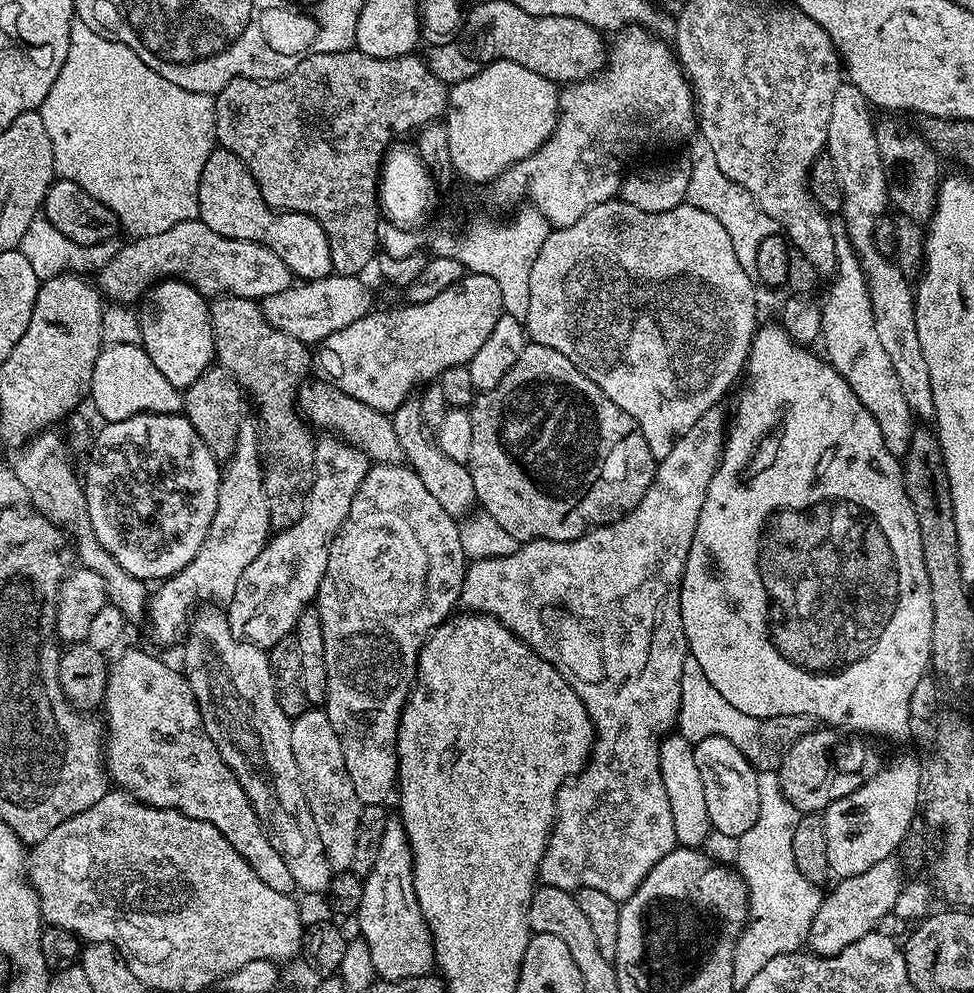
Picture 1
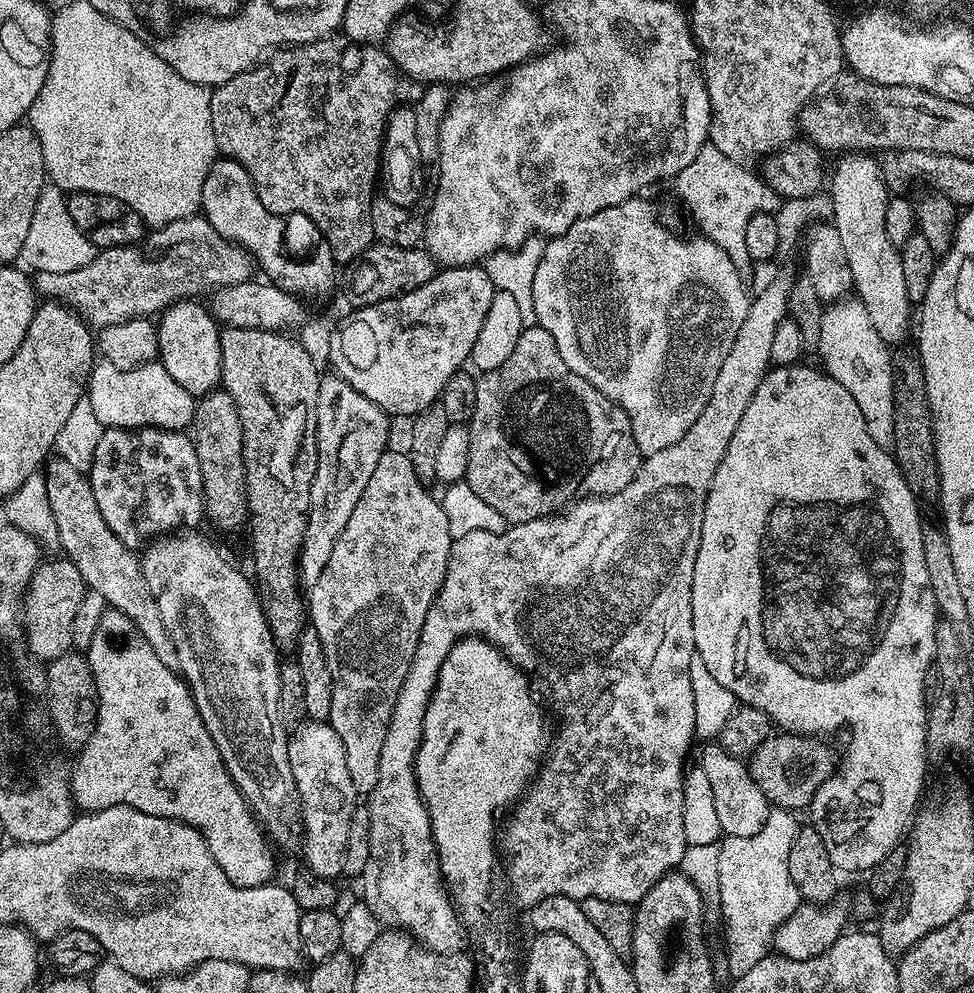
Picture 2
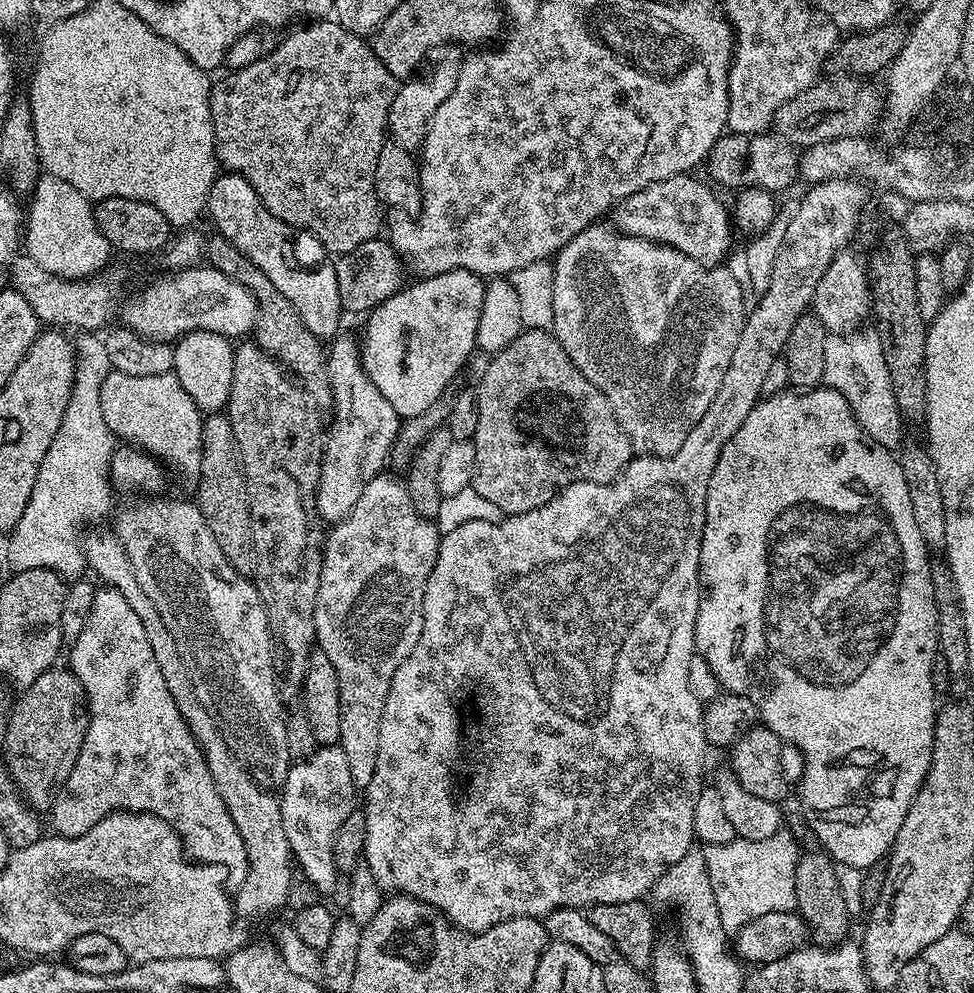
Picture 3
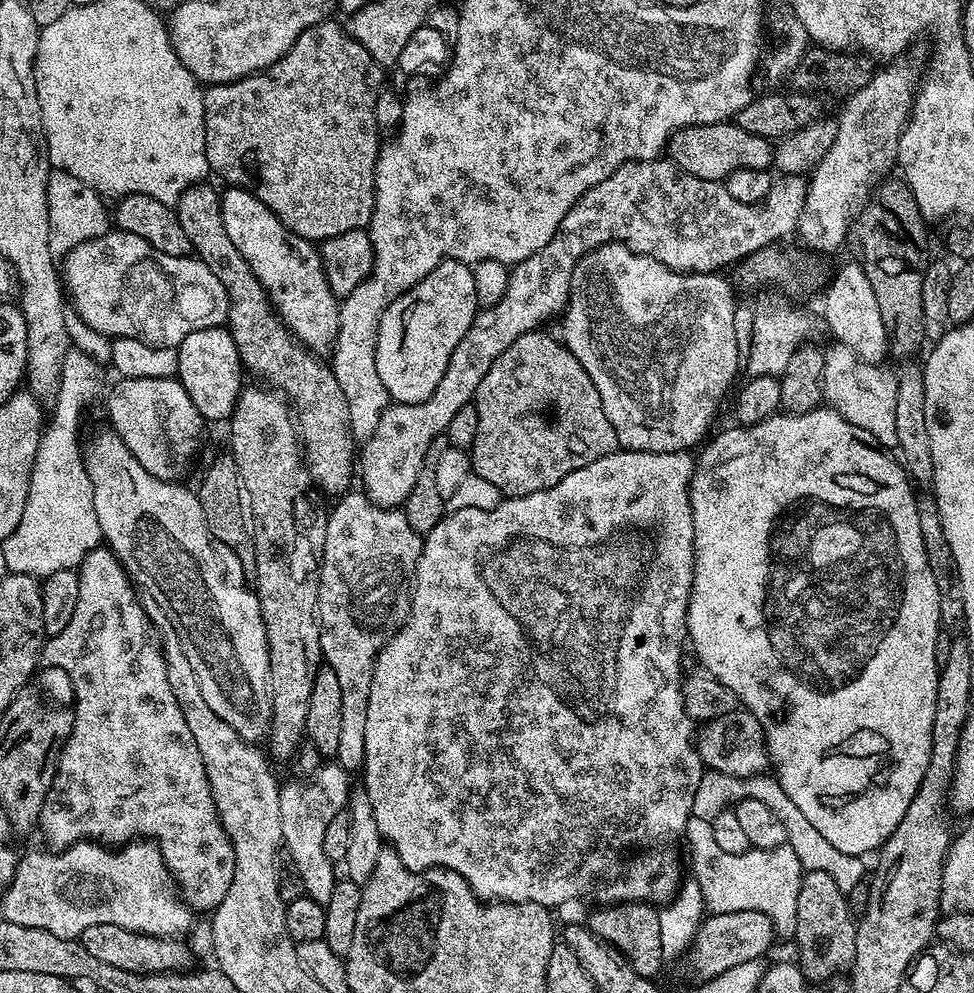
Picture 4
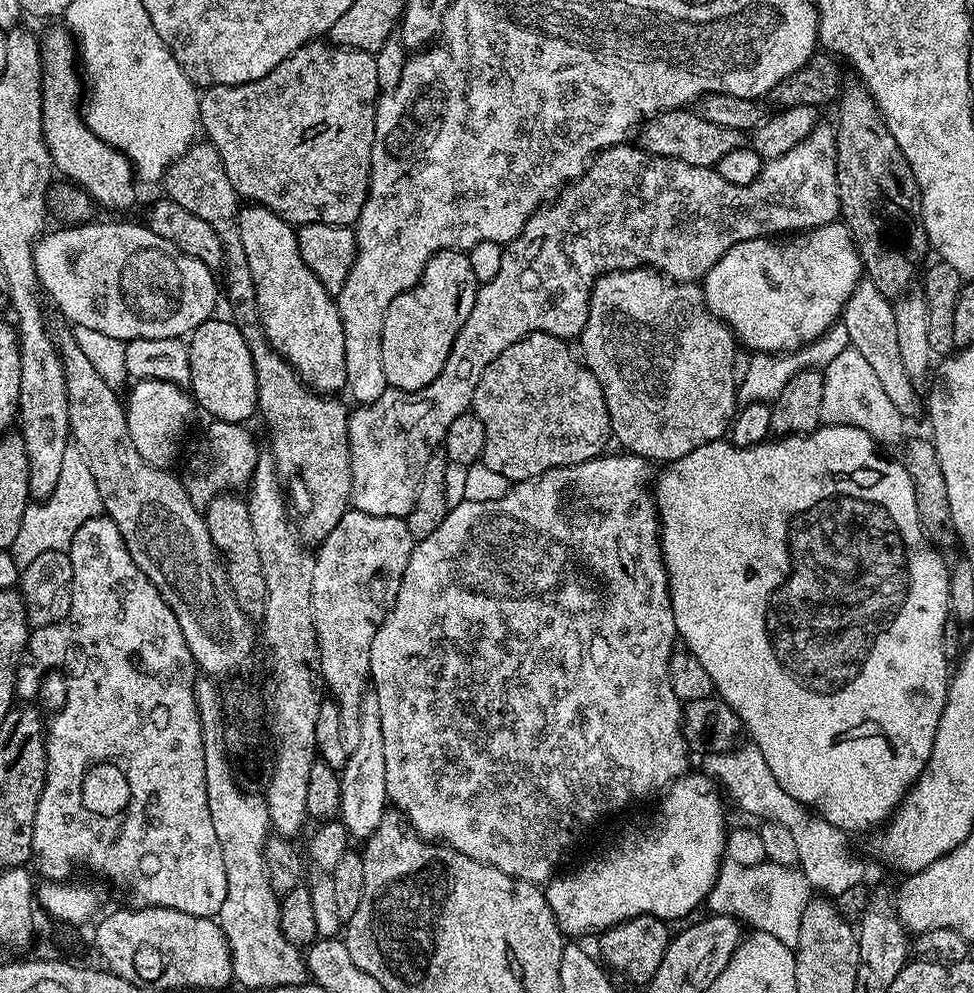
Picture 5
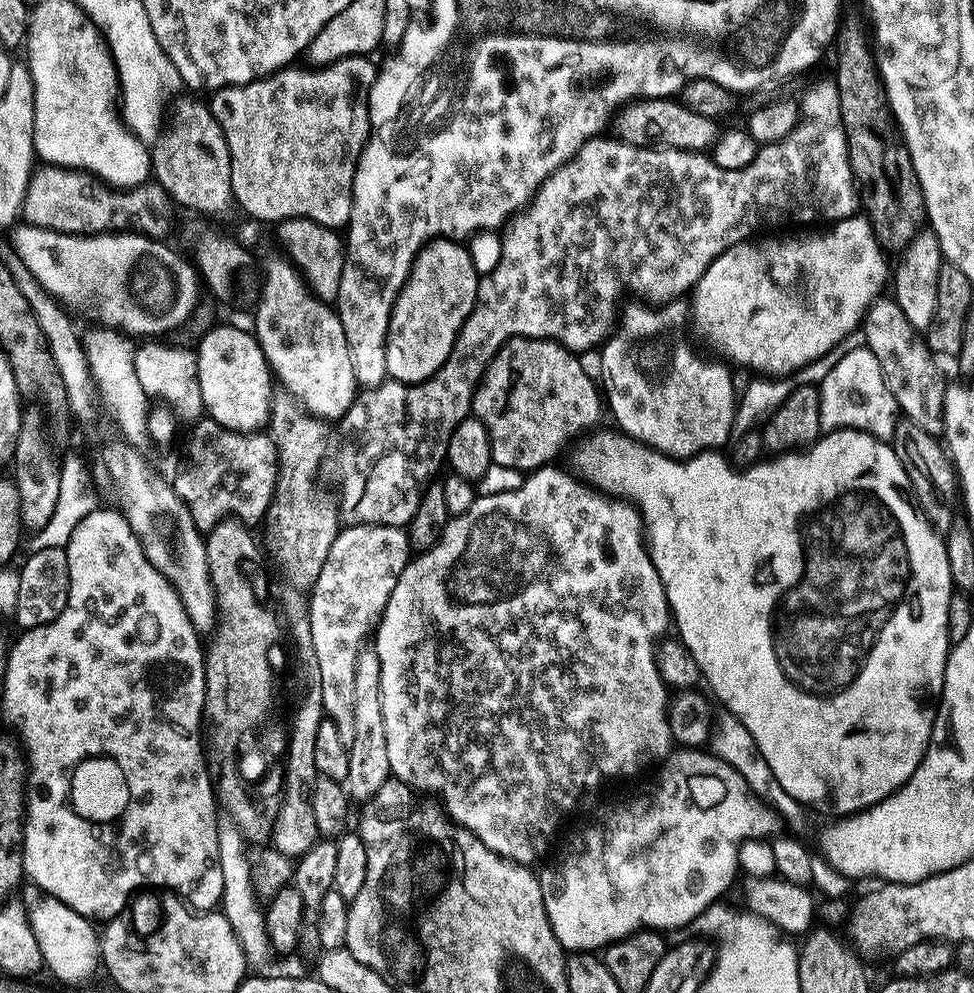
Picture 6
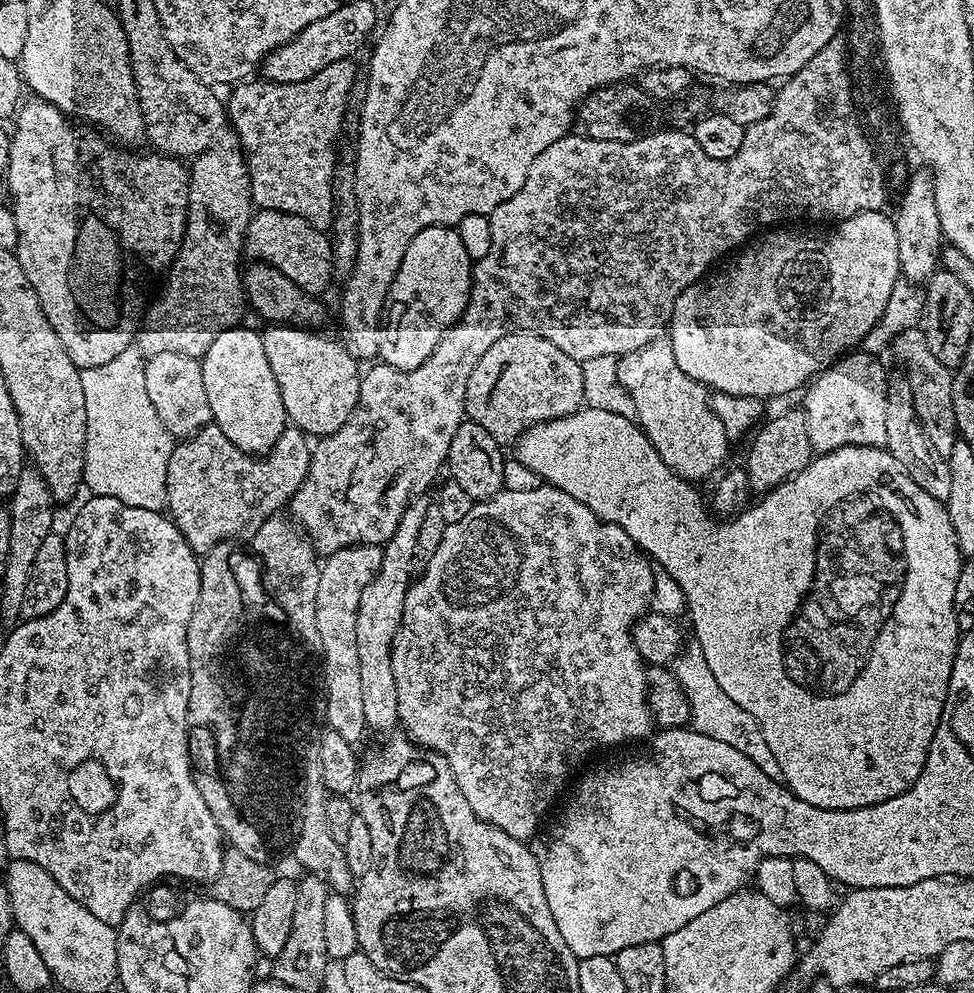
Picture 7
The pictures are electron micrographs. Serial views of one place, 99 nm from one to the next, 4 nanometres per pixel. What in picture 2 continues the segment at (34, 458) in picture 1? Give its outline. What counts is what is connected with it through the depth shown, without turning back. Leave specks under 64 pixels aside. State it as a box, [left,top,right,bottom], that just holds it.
[44,458,179,669]

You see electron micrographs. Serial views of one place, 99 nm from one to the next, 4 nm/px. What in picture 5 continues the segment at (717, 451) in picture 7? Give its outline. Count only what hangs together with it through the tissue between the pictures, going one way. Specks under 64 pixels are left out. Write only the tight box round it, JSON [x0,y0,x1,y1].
[578,266,738,462]

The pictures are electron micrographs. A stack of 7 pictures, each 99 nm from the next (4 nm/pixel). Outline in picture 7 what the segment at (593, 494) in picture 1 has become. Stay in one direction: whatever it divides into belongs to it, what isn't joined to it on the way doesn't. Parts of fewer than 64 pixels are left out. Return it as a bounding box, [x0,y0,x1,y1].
[465,332,583,446]

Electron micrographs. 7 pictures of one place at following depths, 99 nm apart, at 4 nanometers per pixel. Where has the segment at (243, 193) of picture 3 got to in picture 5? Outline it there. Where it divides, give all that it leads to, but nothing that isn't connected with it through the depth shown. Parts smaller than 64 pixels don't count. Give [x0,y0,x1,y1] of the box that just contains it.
[238,206,346,394]

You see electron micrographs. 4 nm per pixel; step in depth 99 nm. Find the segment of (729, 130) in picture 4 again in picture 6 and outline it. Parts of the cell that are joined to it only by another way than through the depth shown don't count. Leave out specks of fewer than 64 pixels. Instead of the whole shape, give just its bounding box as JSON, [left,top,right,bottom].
[610,98,718,153]

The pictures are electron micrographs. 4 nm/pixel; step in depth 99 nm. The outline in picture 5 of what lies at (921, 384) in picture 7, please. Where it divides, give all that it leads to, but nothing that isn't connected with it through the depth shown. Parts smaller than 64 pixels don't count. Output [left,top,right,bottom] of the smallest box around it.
[842,278,917,418]

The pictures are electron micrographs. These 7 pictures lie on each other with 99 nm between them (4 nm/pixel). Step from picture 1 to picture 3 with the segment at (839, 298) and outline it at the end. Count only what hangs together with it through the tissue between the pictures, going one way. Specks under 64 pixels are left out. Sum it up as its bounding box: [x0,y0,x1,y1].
[823,326,906,450]

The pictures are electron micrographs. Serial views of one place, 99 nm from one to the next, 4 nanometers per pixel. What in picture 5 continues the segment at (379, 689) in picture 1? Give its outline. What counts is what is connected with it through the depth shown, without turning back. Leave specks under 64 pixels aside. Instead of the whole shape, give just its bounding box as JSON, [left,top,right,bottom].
[312,510,413,753]

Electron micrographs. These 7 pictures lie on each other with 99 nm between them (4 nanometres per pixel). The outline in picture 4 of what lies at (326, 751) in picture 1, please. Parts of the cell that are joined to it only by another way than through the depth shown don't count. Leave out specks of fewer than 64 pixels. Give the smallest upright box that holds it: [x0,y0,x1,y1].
[280,762,350,904]

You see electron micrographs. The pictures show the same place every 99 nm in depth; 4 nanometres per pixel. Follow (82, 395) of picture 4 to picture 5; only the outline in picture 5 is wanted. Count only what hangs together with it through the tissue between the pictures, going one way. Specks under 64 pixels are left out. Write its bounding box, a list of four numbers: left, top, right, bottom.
[10,446,102,570]

